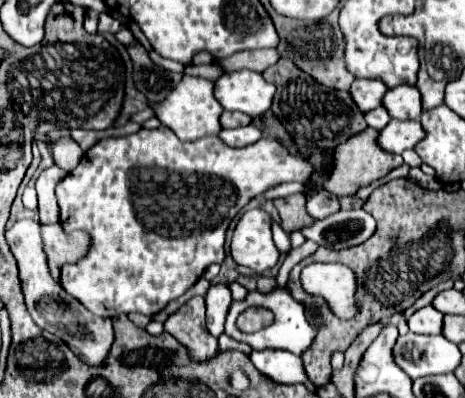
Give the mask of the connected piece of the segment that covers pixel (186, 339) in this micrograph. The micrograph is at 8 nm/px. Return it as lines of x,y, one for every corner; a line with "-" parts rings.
194,296
164,322
164,332
172,334
194,362
208,362
218,354
218,340
206,330
204,310
204,298

